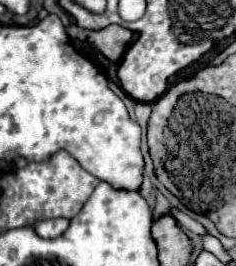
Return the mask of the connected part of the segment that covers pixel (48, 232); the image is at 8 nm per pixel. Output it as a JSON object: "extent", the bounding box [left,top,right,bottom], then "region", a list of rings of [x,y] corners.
{"extent":[33,219,69,239],"region":[[[41,219],[41,221],[35,221],[33,229],[35,233],[39,233],[39,237],[45,237],[45,239],[53,239],[53,237],[59,237],[65,229],[67,229],[69,221],[67,219]]]}

